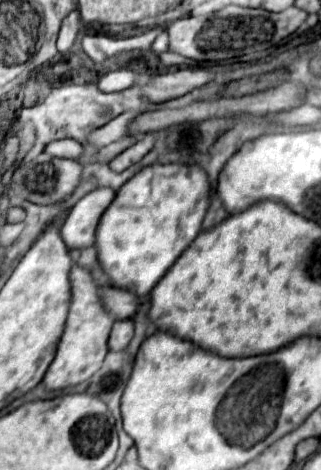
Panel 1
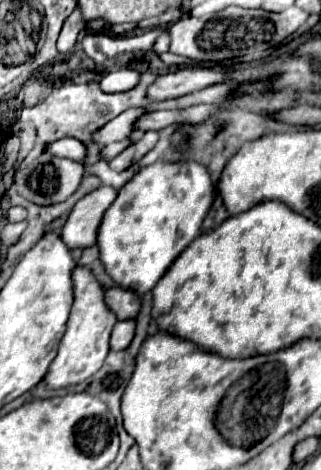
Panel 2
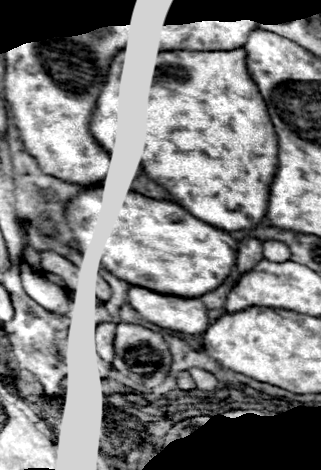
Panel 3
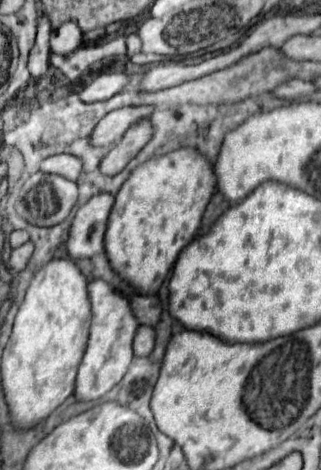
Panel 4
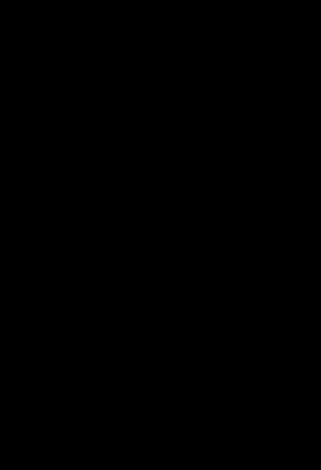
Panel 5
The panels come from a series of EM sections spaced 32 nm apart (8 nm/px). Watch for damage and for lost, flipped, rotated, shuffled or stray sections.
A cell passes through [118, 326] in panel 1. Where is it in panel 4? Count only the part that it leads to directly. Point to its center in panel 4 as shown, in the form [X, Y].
[146, 337]

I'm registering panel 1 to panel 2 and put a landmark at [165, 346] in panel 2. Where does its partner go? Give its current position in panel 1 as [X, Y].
[165, 346]

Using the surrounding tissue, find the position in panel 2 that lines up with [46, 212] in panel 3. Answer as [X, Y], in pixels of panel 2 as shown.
[203, 139]

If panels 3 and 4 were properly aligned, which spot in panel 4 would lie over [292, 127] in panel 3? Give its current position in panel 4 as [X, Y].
[265, 361]

